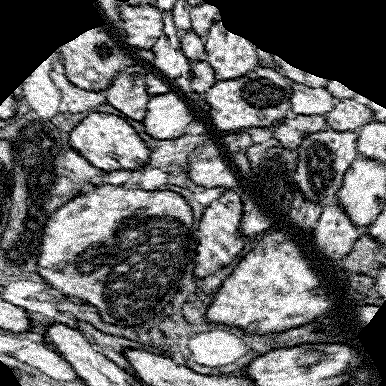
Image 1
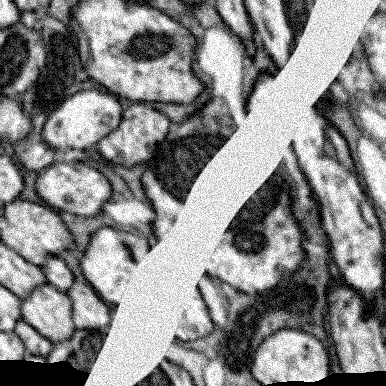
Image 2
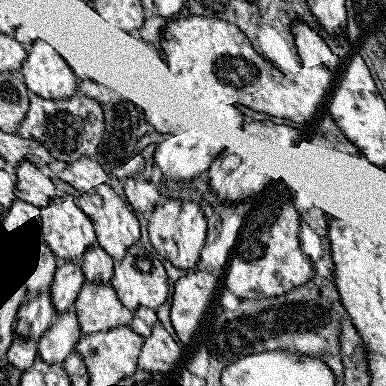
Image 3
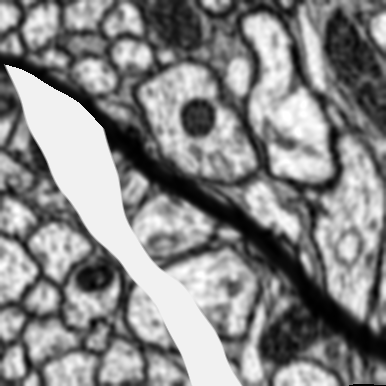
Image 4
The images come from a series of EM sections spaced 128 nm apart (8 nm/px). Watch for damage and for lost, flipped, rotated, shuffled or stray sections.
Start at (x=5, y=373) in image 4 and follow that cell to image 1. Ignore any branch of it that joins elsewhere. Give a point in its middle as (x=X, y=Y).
(x=168, y=56)

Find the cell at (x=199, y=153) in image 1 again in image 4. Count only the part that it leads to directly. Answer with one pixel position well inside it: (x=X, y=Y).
(x=157, y=217)

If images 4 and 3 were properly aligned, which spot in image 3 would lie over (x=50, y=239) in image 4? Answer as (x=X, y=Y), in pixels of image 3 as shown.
(x=104, y=212)

